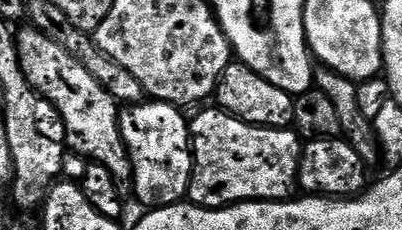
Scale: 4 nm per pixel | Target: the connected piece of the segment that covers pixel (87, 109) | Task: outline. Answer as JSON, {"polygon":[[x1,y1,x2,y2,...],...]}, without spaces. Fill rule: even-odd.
{"polygon":[[37,27,29,28,19,28,16,33,20,67,28,83,60,111,60,119,64,119,67,131,67,146,87,162,108,167,118,181,122,198,129,198,134,192,131,180,134,168,118,129,119,102,114,101,106,88,90,74,88,67,81,65,60,43,56,43,56,39,50,39]]}

